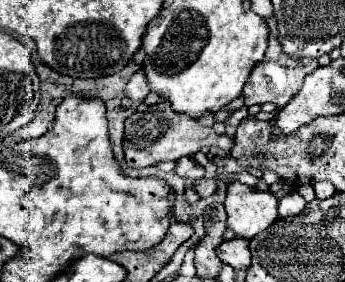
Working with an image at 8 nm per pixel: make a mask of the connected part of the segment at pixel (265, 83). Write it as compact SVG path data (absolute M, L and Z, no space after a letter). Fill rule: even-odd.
M269 17L265 23L269 27L269 47L265 51L265 59L253 67L251 77L243 87L243 97L247 107L263 103L275 103L277 107L285 107L285 103L289 103L289 99L301 89L303 79L309 73L313 73L319 67L319 63L317 59L289 59L289 55L285 55L281 51L281 45L277 43L277 21Z

